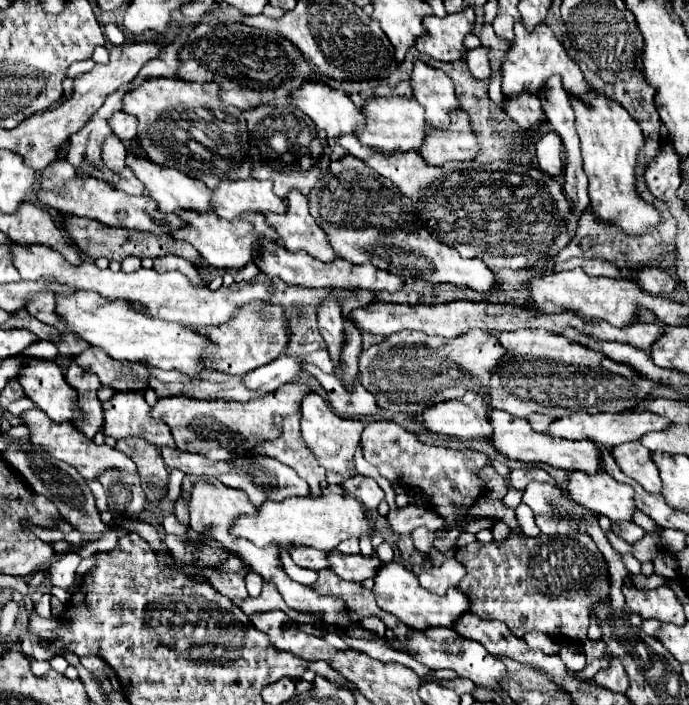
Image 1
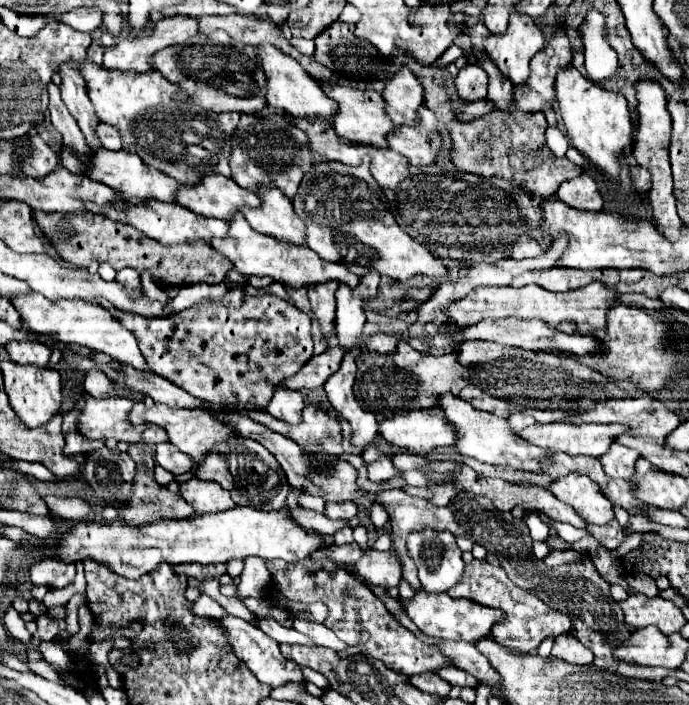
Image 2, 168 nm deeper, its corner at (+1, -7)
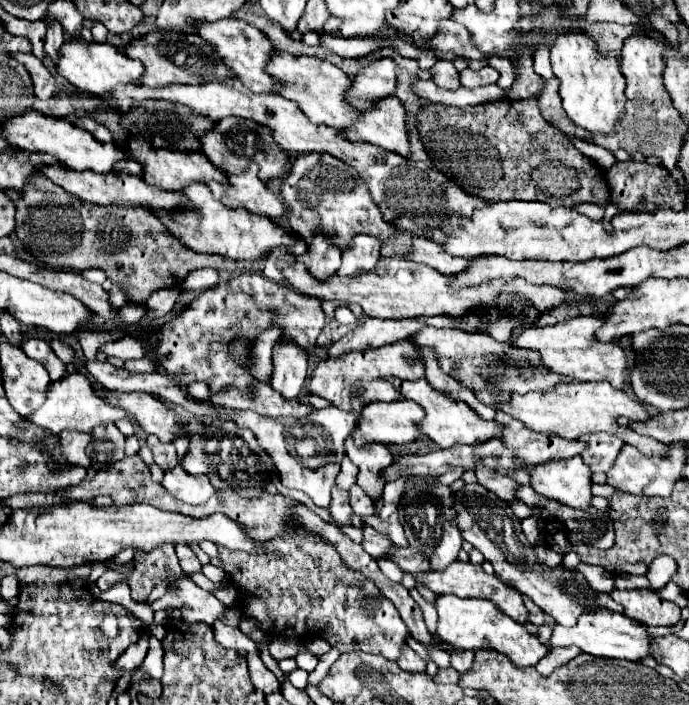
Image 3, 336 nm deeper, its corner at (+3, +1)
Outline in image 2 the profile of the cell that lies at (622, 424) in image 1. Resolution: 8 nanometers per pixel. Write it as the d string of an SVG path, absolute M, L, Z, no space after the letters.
M535 424L517 432L531 444L549 450L571 454L575 444L579 444L579 454L571 456L603 456L613 444L613 438L619 434L619 424Z

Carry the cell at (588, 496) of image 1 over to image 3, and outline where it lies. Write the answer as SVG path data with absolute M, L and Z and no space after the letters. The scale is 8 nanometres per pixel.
M581 456L539 464L531 470L531 486L561 504L589 510L591 508L591 470Z

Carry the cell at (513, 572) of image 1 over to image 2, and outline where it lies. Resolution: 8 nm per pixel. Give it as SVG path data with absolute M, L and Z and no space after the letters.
M473 560L471 564L467 564L459 584L455 584L455 588L449 588L447 594L451 598L467 598L467 600L473 600L477 604L503 610L507 614L507 618L493 628L491 636L507 648L517 648L523 652L537 652L537 646L543 642L543 638L549 638L549 636L555 638L555 636L571 630L571 620L565 614L551 610L535 594L515 586L507 578L507 574L501 566L493 566L487 560L483 560L483 562Z

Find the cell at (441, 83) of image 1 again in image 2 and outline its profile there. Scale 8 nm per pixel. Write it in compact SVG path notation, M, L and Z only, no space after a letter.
M401 66L385 82L381 96L385 100L387 116L391 116L395 124L417 124L417 108L423 106L423 88L407 66Z

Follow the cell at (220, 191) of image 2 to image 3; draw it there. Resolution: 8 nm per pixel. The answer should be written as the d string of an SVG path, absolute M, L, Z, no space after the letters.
M129 140L129 152L133 152L133 156L137 156L137 160L141 160L141 164L145 164L145 182L153 184L161 190L169 190L169 192L179 192L185 190L191 182L221 182L221 184L229 184L227 174L223 170L219 170L217 166L213 166L205 154L199 152L153 152L153 148L149 148L149 144L145 144L145 140Z

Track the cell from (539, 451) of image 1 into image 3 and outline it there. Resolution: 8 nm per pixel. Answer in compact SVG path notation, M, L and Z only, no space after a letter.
M425 378L413 380L413 382L399 382L397 388L401 390L403 398L415 400L425 408L425 422L421 422L421 432L429 436L439 448L451 448L455 444L475 444L475 442L487 442L491 438L499 438L505 430L503 424L495 420L483 420L477 416L475 410L471 410L465 402L453 400L449 394L441 394L435 390Z

